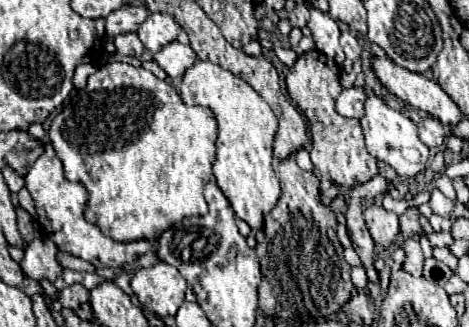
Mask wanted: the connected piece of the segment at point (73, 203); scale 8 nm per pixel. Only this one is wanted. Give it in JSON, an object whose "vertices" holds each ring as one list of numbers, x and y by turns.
{"vertices":[[46,143,44,153,38,157,38,161,30,167,26,179,26,189,30,191,36,211,38,211,38,223,46,237,50,237,60,251,70,253,74,257,80,257,94,267,122,267,126,263,136,261,140,255,152,249,148,241,132,241,132,243,118,243,110,237,106,237,96,225,88,223,84,219,84,207,88,201,88,191,80,183,70,183,64,177,64,169,60,159,56,157,50,143]]}

